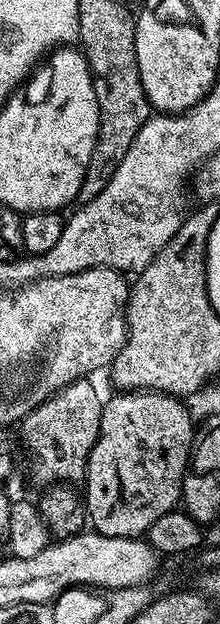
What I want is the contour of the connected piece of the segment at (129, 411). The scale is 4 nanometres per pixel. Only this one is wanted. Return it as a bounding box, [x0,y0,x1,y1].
[85,391,196,537]

